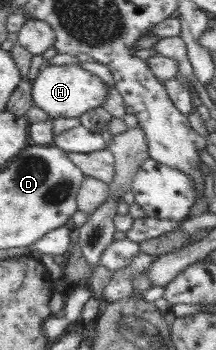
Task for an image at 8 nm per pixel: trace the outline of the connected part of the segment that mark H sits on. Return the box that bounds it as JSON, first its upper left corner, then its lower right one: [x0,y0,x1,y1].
[31,64,109,118]

